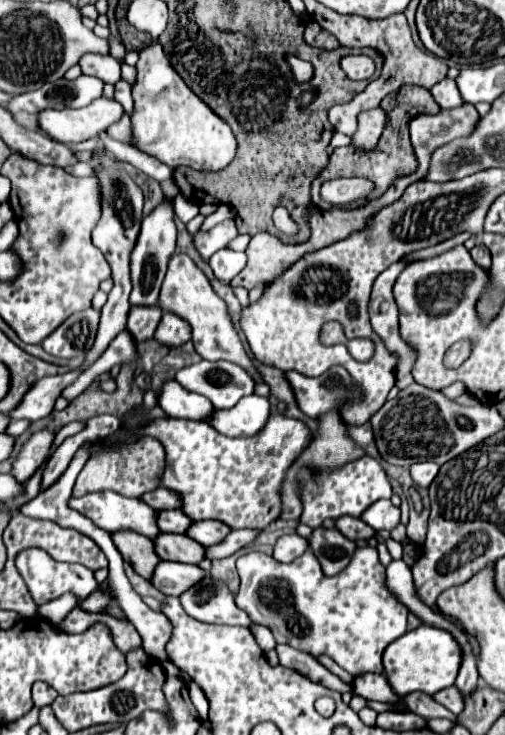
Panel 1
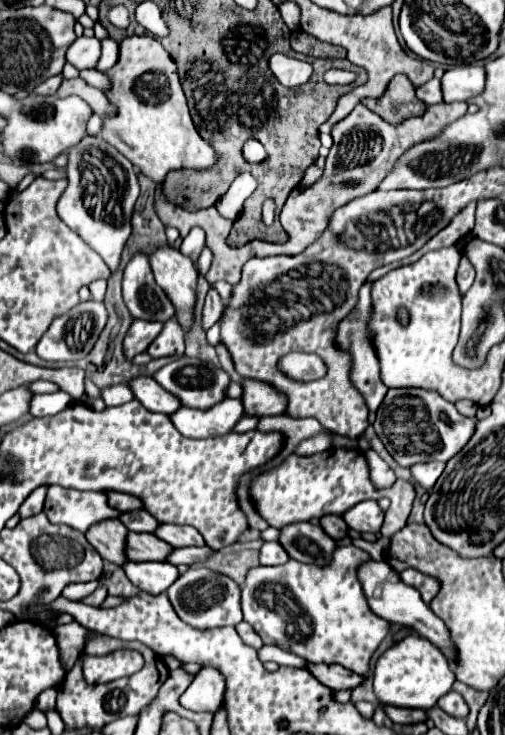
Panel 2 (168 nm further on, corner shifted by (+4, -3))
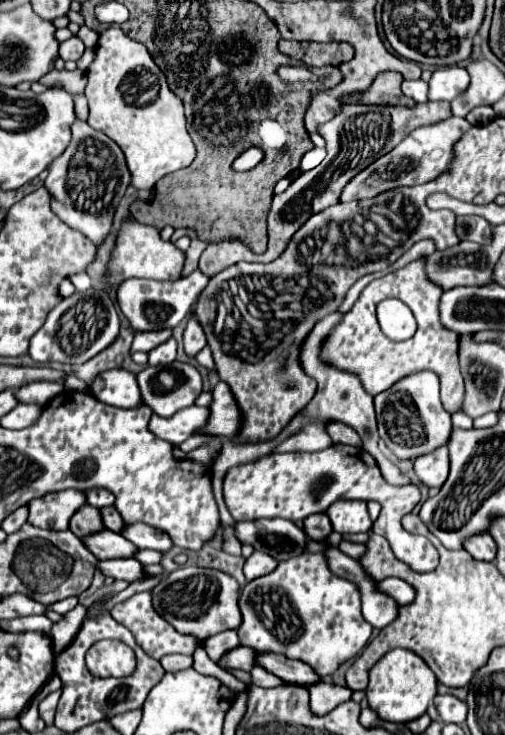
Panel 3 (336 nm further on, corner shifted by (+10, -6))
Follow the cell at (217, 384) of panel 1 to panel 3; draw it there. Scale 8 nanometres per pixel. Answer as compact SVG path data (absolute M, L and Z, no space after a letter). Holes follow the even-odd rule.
M174 361L170 365L162 365L162 367L146 367L136 377L138 377L138 385L140 385L140 391L142 391L144 403L154 413L158 413L160 417L170 417L176 411L194 405L196 397L202 393L202 375L200 375L200 371L194 365L182 363L182 361Z

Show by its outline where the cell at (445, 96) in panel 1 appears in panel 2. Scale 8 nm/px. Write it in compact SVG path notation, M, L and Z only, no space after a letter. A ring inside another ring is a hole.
M432 78L428 80L426 84L420 84L416 88L416 96L424 100L424 104L438 104L442 102L442 90L440 90L440 80L438 78Z

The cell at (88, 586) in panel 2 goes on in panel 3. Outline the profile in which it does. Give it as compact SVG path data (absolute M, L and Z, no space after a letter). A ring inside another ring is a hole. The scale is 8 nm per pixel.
M68 597L68 599L62 599L62 601L56 601L54 605L52 605L52 611L56 611L56 613L68 613L68 611L72 611L74 607L76 607L76 603L78 603L78 597Z

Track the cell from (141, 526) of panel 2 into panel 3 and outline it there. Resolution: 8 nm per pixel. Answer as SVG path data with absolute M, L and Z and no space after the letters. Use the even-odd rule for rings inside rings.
M104 507L102 509L102 519L104 519L104 527L110 529L110 531L120 533L126 527L126 523L124 523L122 515L116 511L116 507Z

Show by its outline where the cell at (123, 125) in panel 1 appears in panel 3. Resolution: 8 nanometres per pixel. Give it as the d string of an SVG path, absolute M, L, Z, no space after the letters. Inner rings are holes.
M52 69L48 75L44 75L40 79L40 83L50 87L50 89L60 87L70 95L84 95L84 89L86 89L84 73L80 69L76 69L76 71L66 71L66 69L56 71L56 69Z

